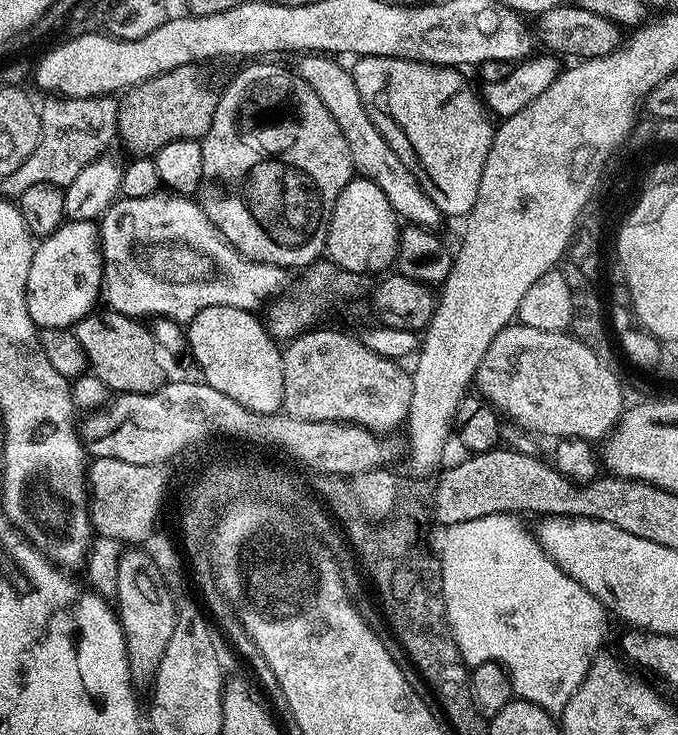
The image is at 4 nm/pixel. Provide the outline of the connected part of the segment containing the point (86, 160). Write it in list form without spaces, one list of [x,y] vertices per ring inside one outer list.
[[[98,96],[95,98],[48,98],[45,104],[40,108],[40,141],[34,150],[34,154],[30,154],[30,158],[26,158],[26,162],[22,162],[22,166],[18,166],[18,170],[14,170],[14,174],[10,174],[2,182],[4,188],[3,195],[8,198],[18,198],[22,194],[22,190],[26,190],[29,186],[34,186],[38,182],[50,182],[54,186],[66,189],[68,184],[74,182],[74,178],[78,177],[86,166],[94,162],[104,153],[107,153],[113,146],[112,139],[116,140],[118,129],[119,103],[112,96]]]

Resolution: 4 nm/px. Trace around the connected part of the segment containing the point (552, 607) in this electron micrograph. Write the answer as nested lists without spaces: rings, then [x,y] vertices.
[[[496,513],[490,514],[488,517],[474,518],[473,521],[458,522],[456,525],[446,528],[444,545],[438,549],[438,555],[442,570],[442,594],[448,615],[448,625],[452,628],[452,637],[456,640],[460,657],[469,669],[476,668],[479,664],[498,664],[507,672],[512,683],[512,691],[519,699],[534,703],[548,713],[560,714],[563,713],[566,704],[570,702],[572,695],[582,686],[592,664],[601,655],[600,643],[604,640],[606,609],[599,600],[595,600],[581,584],[574,582],[574,578],[570,578],[552,561],[543,545],[540,544],[537,533],[533,529],[531,532],[520,520],[523,519],[516,514]]]

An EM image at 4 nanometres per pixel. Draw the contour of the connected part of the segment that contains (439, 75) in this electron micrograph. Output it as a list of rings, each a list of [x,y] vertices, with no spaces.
[[[362,56],[351,65],[350,71],[362,94],[362,102],[382,138],[402,158],[402,162],[420,183],[420,189],[430,198],[437,213],[467,217],[478,198],[478,186],[482,186],[482,170],[486,166],[486,154],[492,145],[494,124],[481,97],[466,84],[459,71],[445,67],[436,69],[416,60],[402,60],[398,56]]]

